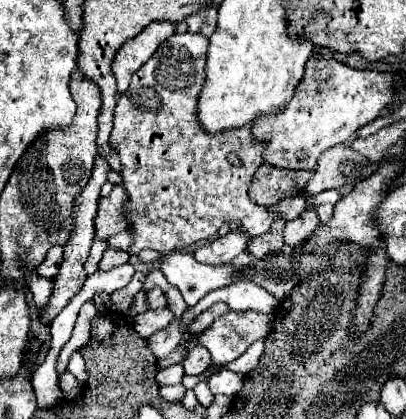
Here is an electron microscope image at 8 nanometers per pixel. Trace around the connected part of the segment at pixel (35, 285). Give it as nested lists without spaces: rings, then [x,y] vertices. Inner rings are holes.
[[[27,271],[25,275],[27,275],[27,279],[29,279],[29,289],[31,289],[31,293],[33,293],[35,307],[45,305],[45,299],[49,299],[49,291],[53,291],[53,281],[41,279],[41,275],[31,273],[31,271]]]

